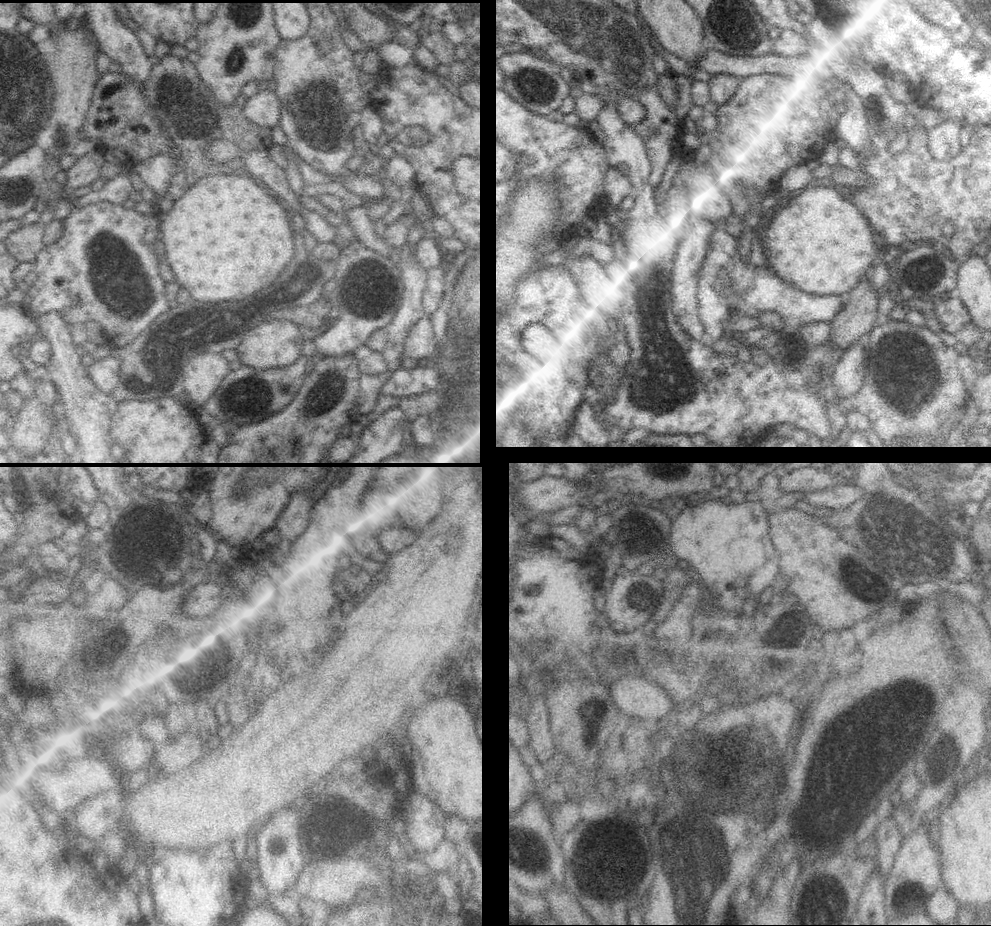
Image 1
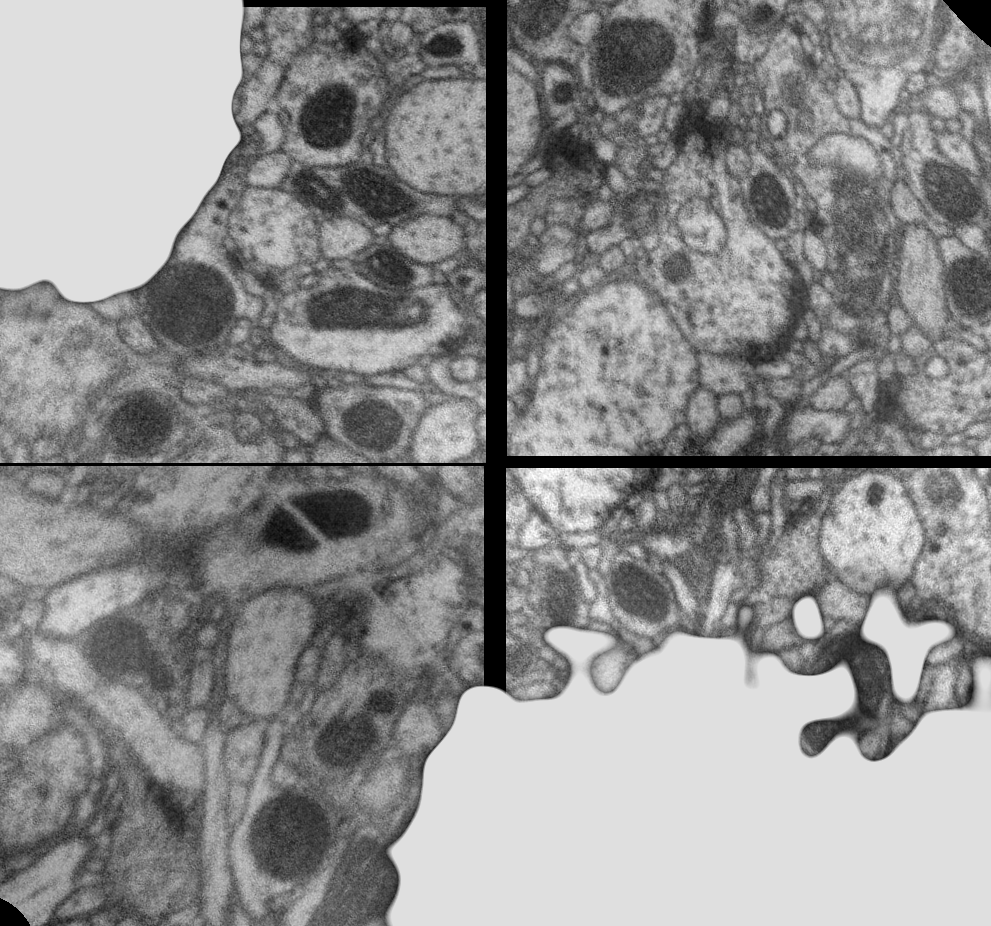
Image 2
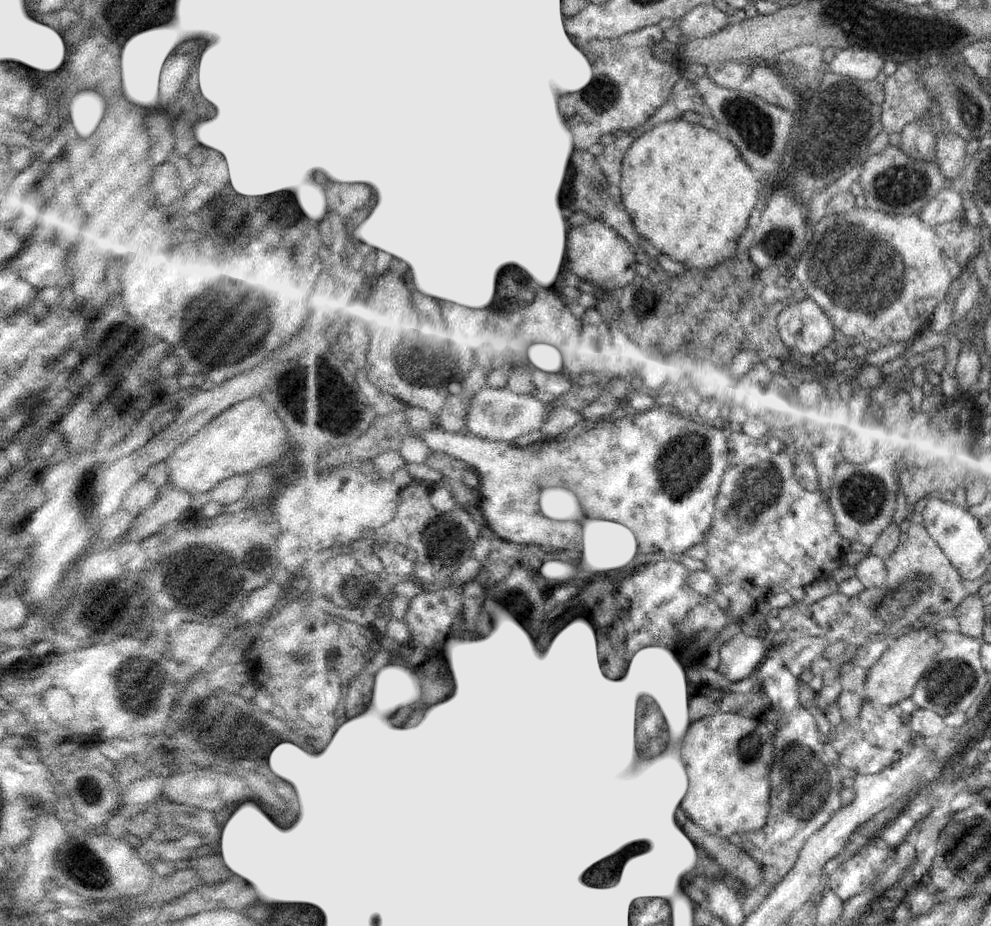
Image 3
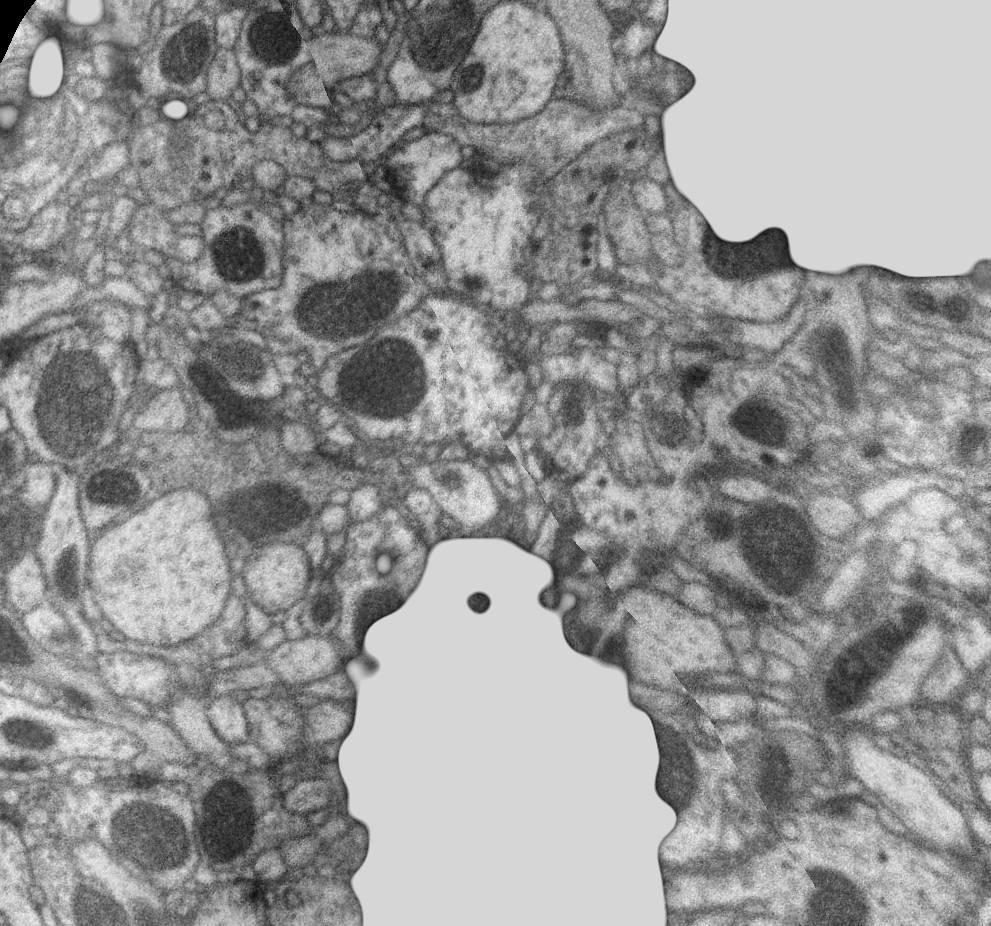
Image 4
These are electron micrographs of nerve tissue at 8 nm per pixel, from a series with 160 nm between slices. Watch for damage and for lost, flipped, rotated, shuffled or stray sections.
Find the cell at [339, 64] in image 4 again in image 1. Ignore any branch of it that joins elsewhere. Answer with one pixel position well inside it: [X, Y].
[678, 27]

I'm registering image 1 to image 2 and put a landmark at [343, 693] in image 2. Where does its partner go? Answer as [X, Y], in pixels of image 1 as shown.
[556, 720]

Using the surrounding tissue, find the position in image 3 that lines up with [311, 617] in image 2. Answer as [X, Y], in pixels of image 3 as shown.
[256, 460]

